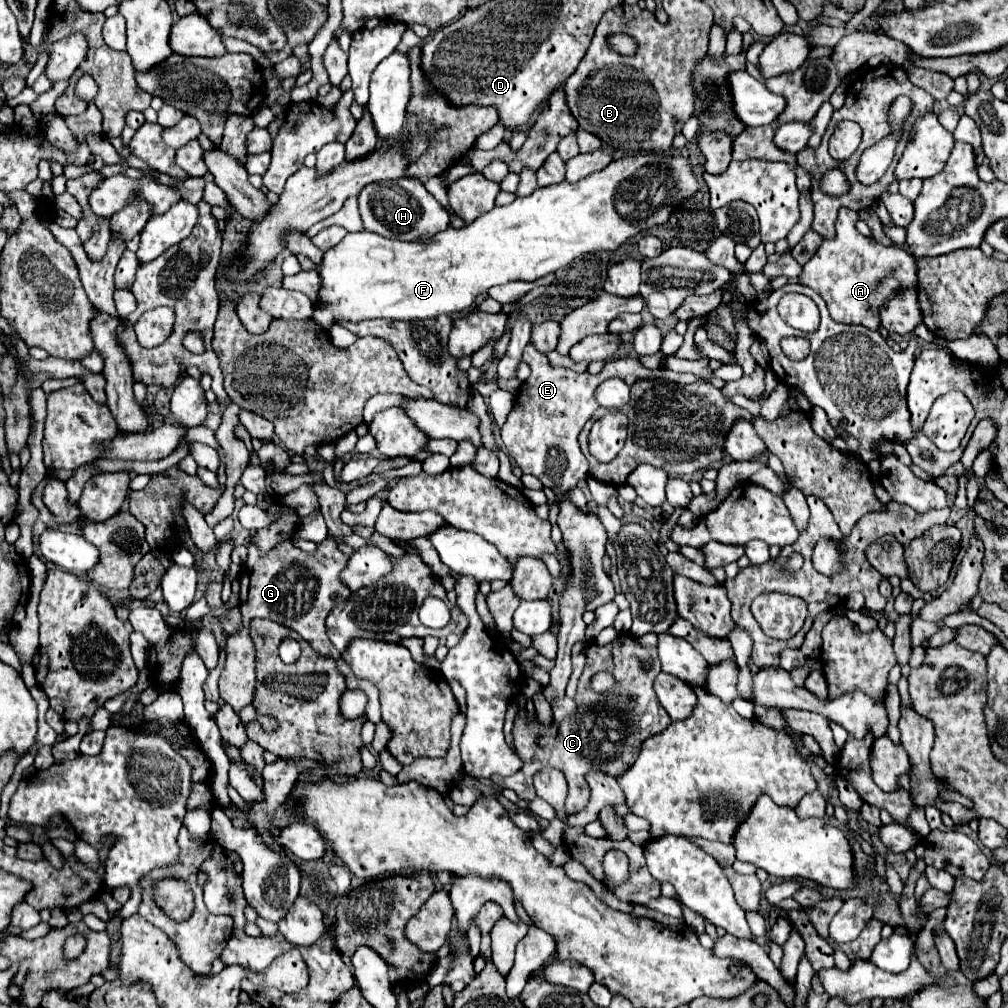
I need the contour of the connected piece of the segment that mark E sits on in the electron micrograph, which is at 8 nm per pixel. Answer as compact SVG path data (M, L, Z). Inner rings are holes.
M531 344L525 346L523 360L531 366L531 376L519 388L515 406L509 412L505 424L501 426L501 438L503 438L503 444L507 448L507 454L515 460L515 464L523 470L523 474L537 476L543 482L543 486L551 488L557 496L563 496L567 490L575 488L581 478L589 476L589 464L579 448L577 436L597 408L597 402L593 398L593 390L603 380L613 378L613 376L625 376L625 382L631 384L631 382L643 380L643 378L649 378L649 380L663 378L667 382L677 382L677 384L711 382L718 389L721 389L726 383L718 378L705 380L705 378L699 378L699 376L689 374L689 372L687 374L671 372L667 368L645 370L645 366L635 358L611 360L595 376L575 374L571 370L553 370L551 366L547 366L545 354L537 352Z

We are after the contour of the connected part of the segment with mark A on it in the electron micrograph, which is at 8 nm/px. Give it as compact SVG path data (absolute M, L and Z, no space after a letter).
M849 208L839 210L839 218L835 224L837 236L833 240L823 240L817 254L803 266L799 282L803 286L813 288L817 294L821 294L821 298L825 300L829 314L835 322L861 324L869 330L879 330L879 324L881 324L879 314L881 314L885 300L891 300L891 298L903 294L905 290L917 290L917 260L913 254L909 254L907 250L903 250L899 246L883 246L877 240L873 240L871 236L859 234L859 230L855 228L857 220L859 220L857 212L853 212Z

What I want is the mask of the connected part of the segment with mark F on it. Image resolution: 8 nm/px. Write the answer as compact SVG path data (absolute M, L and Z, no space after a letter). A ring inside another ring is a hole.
M639 154L613 160L607 168L589 174L577 184L563 180L553 186L537 188L531 196L515 198L515 202L509 206L495 206L491 212L481 214L475 222L463 228L449 226L427 240L387 240L367 230L359 234L347 234L337 246L323 254L323 262L319 264L321 288L313 306L313 320L323 326L323 330L329 330L337 322L363 322L371 318L427 320L441 314L463 314L475 304L477 296L485 294L491 286L507 284L511 280L537 280L557 272L581 254L615 250L627 238L667 222L671 210L697 188L697 180L693 178L691 166L685 158L669 154ZM623 182L625 202L621 202L623 210L619 212L615 210L615 194Z

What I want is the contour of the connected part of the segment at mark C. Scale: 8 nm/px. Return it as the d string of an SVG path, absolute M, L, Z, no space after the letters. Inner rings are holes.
M621 634L617 636L615 642L607 646L589 644L585 652L587 652L587 666L581 674L577 696L575 696L579 712L561 724L553 722L553 726L549 728L541 728L537 726L537 720L533 720L531 740L521 740L521 742L533 742L533 750L521 752L521 760L523 760L521 770L507 778L501 776L493 778L493 782L501 790L511 788L519 794L521 800L531 802L537 796L533 786L533 776L547 766L557 768L565 774L569 784L569 796L565 804L569 814L577 814L587 806L589 786L585 782L585 774L589 770L601 770L617 778L623 770L627 770L627 766L631 766L635 754L639 754L639 742L643 742L643 738L649 738L649 734L657 734L665 730L671 724L669 714L663 710L653 690L653 680L661 672L659 658L655 658L655 646L643 648L637 644L637 640L631 634ZM647 662L651 662L649 670L643 668L643 664ZM601 670L611 672L617 680L617 688L609 696L599 696L589 686L591 676ZM613 726L627 726L627 732L623 728L615 730Z

